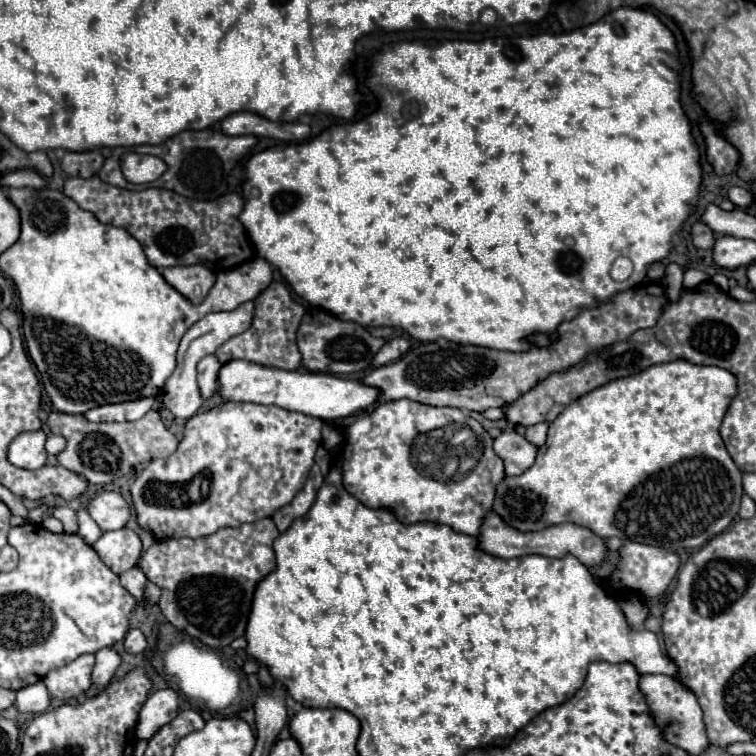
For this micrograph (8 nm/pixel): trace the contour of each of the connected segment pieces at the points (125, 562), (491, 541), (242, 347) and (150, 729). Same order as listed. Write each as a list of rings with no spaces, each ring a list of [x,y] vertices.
[[[123,527],[103,533],[93,549],[99,553],[103,563],[119,575],[137,565],[137,559],[141,555],[141,539],[137,537],[137,533]]]
[[[489,511],[481,523],[479,529],[479,549],[501,559],[513,559],[513,557],[523,557],[529,553],[545,555],[545,557],[563,557],[567,553],[575,555],[583,565],[599,565],[607,547],[603,545],[603,539],[591,533],[589,529],[583,529],[579,525],[553,525],[551,529],[543,529],[539,533],[515,533],[509,525],[503,525],[503,519]]]
[[[273,281],[257,299],[255,299],[255,317],[247,331],[231,337],[227,343],[223,343],[215,357],[221,365],[233,361],[233,359],[245,359],[261,365],[275,365],[279,369],[295,371],[301,367],[301,353],[297,349],[297,329],[303,319],[303,305],[299,305],[285,283]]]
[[[171,687],[153,691],[139,713],[137,737],[151,739],[167,721],[171,721],[179,711],[179,693]]]

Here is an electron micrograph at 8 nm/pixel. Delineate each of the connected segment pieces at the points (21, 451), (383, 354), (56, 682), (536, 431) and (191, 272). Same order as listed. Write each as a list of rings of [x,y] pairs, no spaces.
[[[43,429],[21,433],[9,445],[9,461],[21,469],[39,469],[47,461],[47,435]]]
[[[395,337],[395,339],[387,341],[387,345],[383,345],[383,349],[375,355],[373,367],[381,367],[381,365],[387,365],[387,363],[397,361],[403,353],[409,351],[409,347],[411,347],[411,343],[405,337]]]
[[[81,655],[73,663],[47,673],[43,681],[51,697],[67,701],[71,697],[79,697],[81,693],[85,693],[91,687],[93,665],[95,665],[95,655]]]
[[[539,423],[539,425],[527,427],[525,429],[525,439],[529,443],[533,443],[535,447],[541,447],[545,443],[545,439],[547,439],[547,427],[549,427],[547,423]]]
[[[203,265],[171,267],[171,269],[163,269],[161,275],[171,287],[175,287],[191,303],[201,303],[217,279],[215,273]]]

